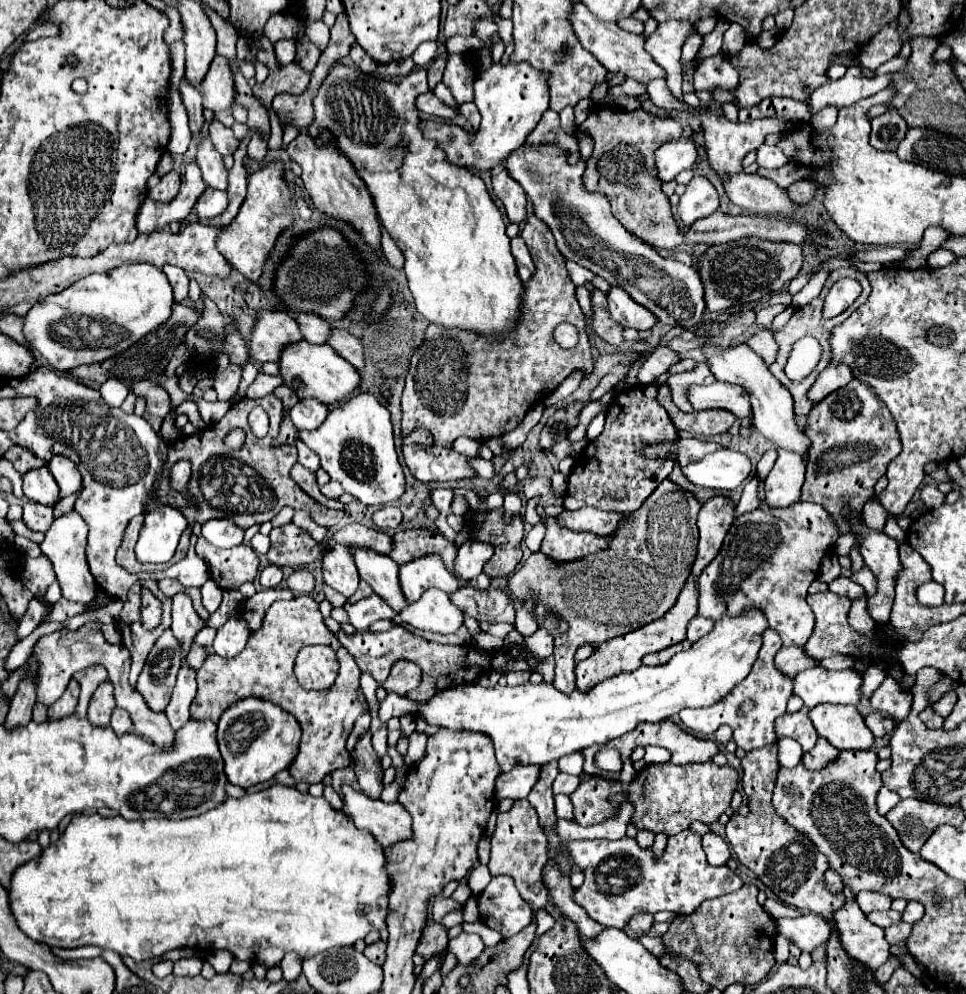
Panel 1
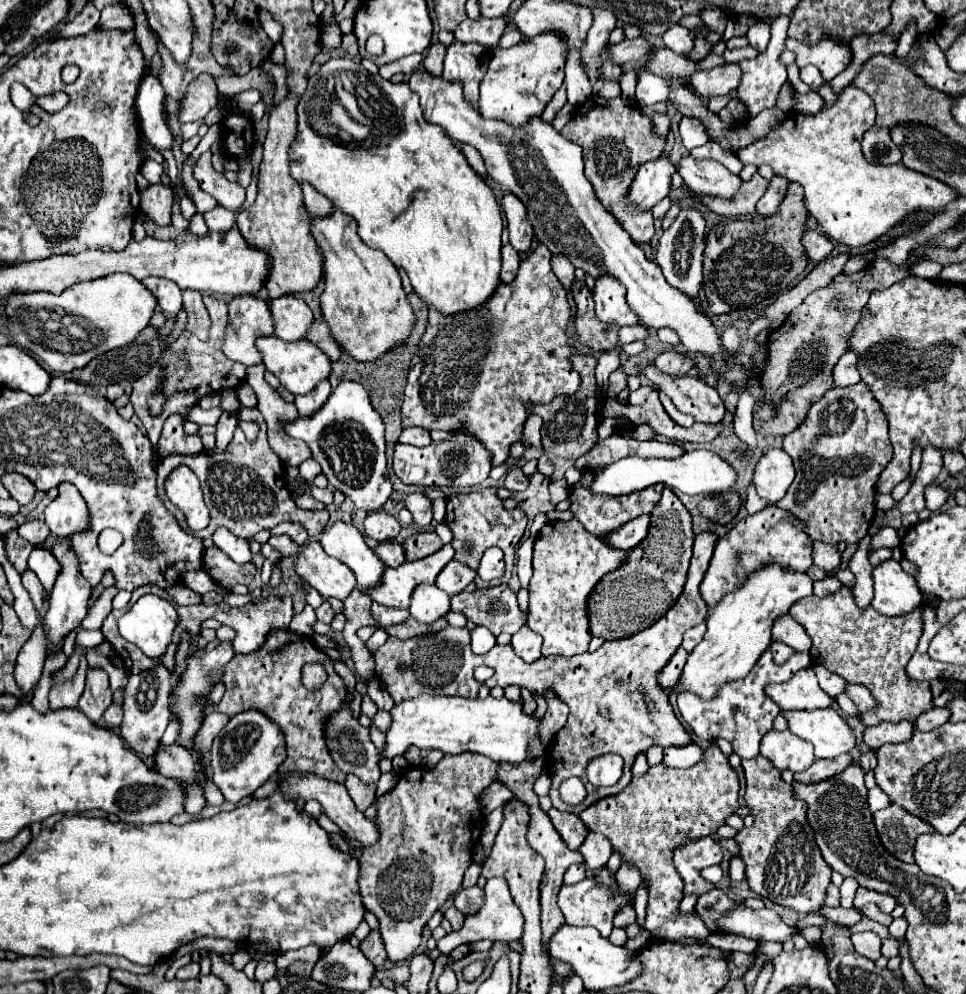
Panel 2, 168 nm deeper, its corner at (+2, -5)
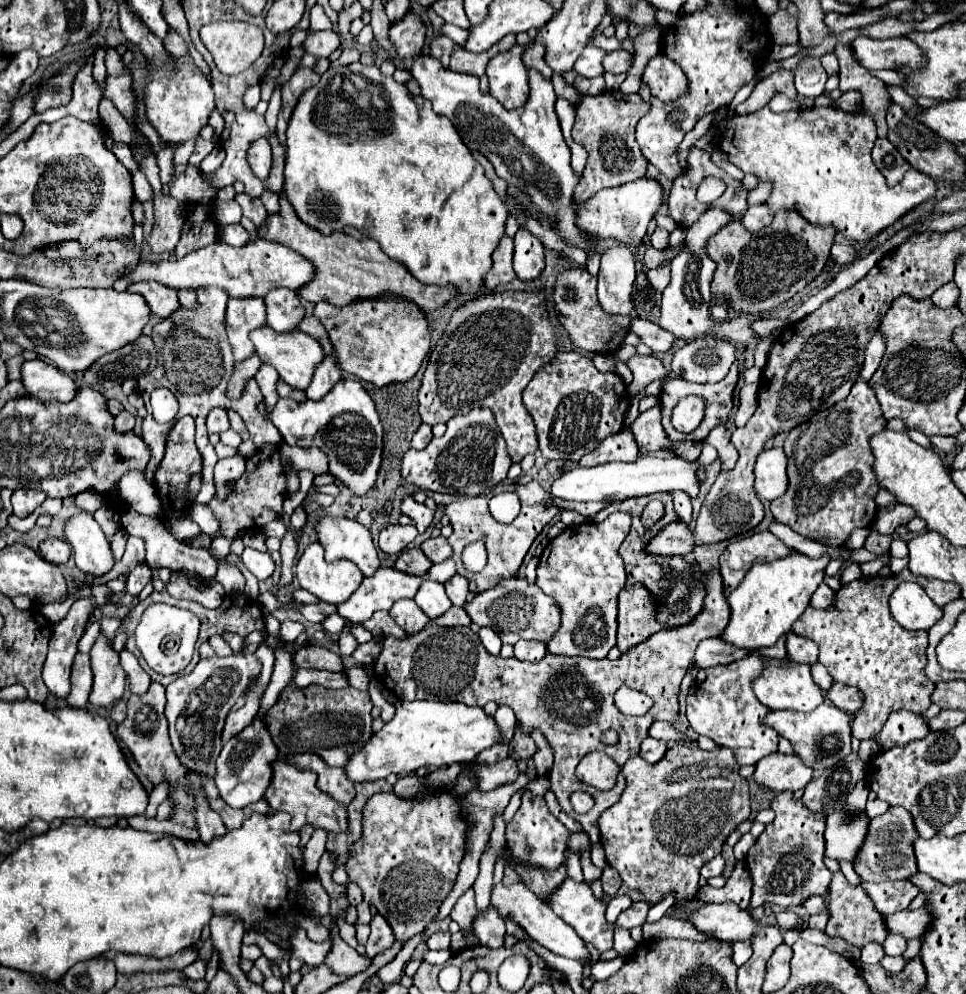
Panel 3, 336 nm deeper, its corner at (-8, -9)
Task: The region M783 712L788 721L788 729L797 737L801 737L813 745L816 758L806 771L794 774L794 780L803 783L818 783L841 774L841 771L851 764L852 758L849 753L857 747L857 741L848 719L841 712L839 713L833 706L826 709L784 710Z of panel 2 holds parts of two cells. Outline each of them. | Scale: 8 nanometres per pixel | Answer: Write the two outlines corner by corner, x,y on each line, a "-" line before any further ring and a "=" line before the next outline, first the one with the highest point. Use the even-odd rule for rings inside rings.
833,706
814,710
784,710
788,729
813,745
816,759
835,759
855,747
855,733
848,719
=
843,754
835,759
816,759
806,771
794,774
794,780
803,783
818,783
833,778
851,764
851,755

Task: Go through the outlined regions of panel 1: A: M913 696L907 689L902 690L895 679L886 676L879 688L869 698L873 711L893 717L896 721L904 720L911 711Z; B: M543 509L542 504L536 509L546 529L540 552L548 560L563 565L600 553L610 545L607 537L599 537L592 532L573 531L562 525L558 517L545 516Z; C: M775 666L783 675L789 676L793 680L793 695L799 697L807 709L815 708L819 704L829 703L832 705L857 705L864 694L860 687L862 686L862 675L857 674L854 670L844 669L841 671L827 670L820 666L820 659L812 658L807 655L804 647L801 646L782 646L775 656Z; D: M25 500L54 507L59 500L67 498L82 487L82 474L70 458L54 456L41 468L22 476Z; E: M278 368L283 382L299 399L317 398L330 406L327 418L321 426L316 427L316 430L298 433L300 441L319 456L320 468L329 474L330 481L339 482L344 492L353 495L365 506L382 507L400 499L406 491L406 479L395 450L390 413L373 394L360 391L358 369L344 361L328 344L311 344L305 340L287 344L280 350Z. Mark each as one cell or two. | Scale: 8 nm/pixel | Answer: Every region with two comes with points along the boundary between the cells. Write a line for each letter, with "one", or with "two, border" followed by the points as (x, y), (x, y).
A: one
B: one
C: two, border (819, 666), (816, 665), (799, 671), (792, 679)
D: two, border (45, 464), (58, 486), (58, 497), (60, 499)
E: two, border (359, 391), (354, 392), (330, 407)

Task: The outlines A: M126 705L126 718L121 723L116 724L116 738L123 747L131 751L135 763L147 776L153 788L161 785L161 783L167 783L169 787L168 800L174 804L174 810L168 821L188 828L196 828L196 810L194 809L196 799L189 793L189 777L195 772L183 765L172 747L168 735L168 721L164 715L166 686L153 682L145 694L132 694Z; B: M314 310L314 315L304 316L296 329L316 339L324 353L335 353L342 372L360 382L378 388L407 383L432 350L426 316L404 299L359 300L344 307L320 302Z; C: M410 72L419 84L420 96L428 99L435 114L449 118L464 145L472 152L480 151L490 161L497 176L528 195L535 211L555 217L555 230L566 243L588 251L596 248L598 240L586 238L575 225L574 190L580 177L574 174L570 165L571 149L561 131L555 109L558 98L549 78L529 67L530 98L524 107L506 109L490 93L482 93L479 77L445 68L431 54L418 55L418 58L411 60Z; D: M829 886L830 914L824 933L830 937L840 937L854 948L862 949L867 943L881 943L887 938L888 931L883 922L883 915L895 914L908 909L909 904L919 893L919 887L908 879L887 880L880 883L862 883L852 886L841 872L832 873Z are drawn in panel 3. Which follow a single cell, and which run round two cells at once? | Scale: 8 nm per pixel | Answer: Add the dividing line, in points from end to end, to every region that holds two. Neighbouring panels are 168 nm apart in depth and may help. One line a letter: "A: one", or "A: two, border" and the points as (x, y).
A: one
B: two, border (314, 315), (326, 331), (335, 352)
C: one
D: two, border (862, 884), (862, 889), (873, 906), (882, 915)

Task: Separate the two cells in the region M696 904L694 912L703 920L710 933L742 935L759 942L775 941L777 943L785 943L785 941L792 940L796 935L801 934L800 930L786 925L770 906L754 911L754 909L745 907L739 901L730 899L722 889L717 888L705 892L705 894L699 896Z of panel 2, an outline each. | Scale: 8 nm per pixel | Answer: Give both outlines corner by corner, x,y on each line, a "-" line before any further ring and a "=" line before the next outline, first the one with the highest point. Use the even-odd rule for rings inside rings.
713,889
699,896
695,905
695,914
703,920
710,933
723,933
718,926
718,919
733,908
740,907
742,903
730,899
722,889
=
741,904
718,919
718,926
723,933
742,935
759,942
785,943
801,934
800,930
786,925
770,906
754,911

